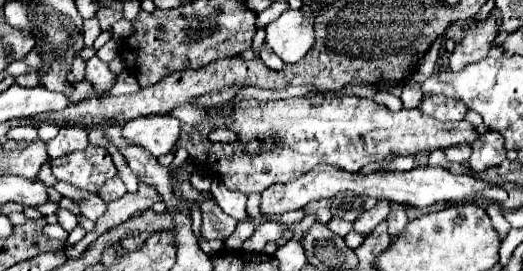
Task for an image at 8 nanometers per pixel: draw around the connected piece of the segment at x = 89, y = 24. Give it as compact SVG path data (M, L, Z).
M95 18L83 22L83 38L85 38L85 46L93 46L93 40L95 40L99 34L101 34L101 28L99 28L99 24L97 24Z

